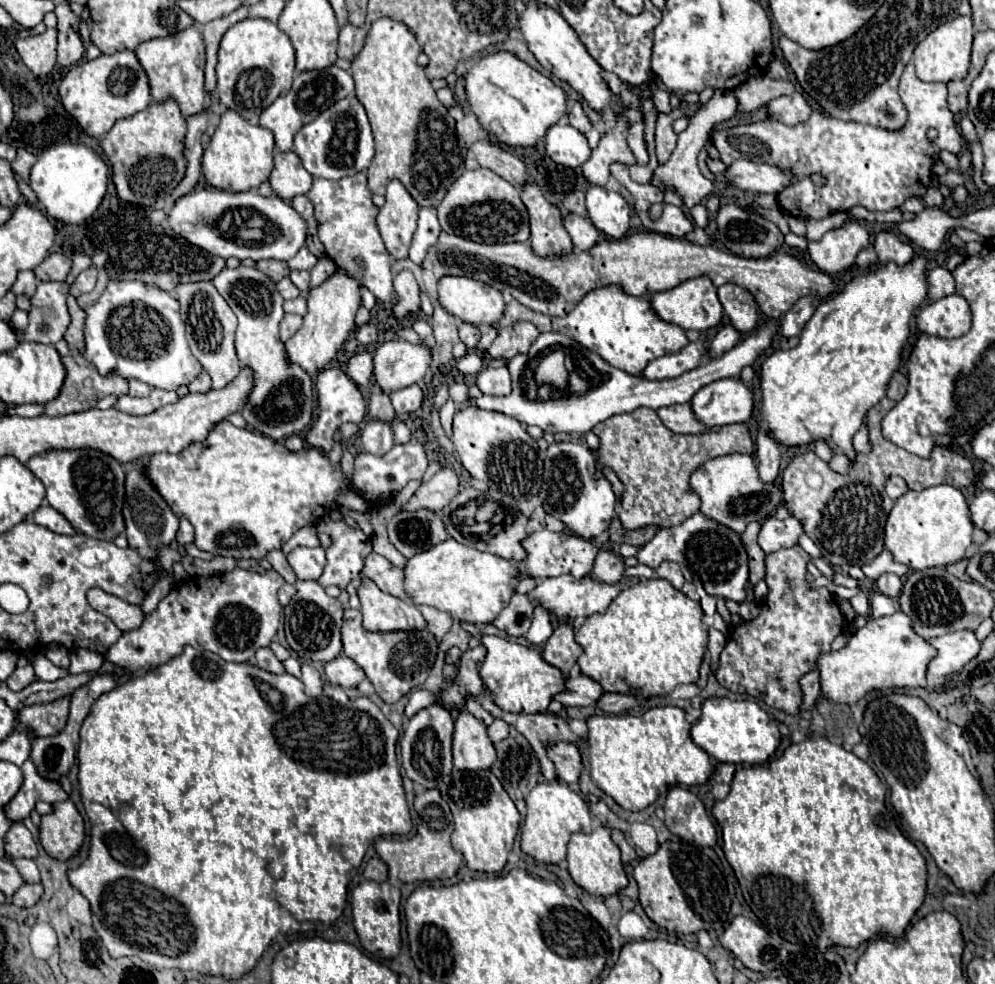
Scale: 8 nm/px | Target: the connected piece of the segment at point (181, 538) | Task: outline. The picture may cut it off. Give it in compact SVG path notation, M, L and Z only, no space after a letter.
M181 518L179 520L179 532L177 532L177 542L181 544L181 546L187 546L187 544L193 544L193 526L185 520L185 518Z

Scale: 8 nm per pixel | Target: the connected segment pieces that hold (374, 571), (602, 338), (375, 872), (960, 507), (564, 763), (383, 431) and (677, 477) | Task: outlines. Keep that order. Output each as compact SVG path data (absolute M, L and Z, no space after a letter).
M371 552L363 564L361 570L363 578L373 580L383 592L397 596L397 598L407 598L407 594L403 592L403 570L393 566L387 558Z
M605 286L589 292L567 316L553 318L553 330L591 348L611 366L633 376L641 374L651 360L681 352L689 344L679 326L663 322L655 316L647 300L623 294L619 286Z
M375 856L375 858L371 858L371 860L365 864L363 876L365 876L367 880L373 880L373 882L385 882L385 880L387 880L387 866Z
M939 484L925 490L907 490L895 500L893 510L885 524L885 548L893 554L893 560L905 564L911 570L923 570L931 566L949 566L965 558L971 546L973 522L969 518L969 506L961 490Z
M559 742L557 746L553 746L549 750L549 758L553 760L553 764L557 768L557 776L565 784L573 786L573 784L579 782L581 772L583 772L583 760L581 760L581 754L579 754L577 746Z
M367 420L361 432L361 448L373 456L385 456L393 448L393 432L381 420Z
M637 408L635 412L611 416L599 422L593 432L601 438L595 456L595 476L603 476L603 468L611 468L623 482L617 516L625 530L639 530L645 526L673 528L683 524L685 518L699 512L699 498L689 494L689 474L711 458L753 452L753 440L745 424L729 424L701 434L675 434L659 422L651 408Z

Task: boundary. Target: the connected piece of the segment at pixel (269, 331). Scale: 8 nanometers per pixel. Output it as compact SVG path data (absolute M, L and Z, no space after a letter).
M237 266L233 270L229 270L229 268L221 270L213 278L213 286L227 300L227 304L231 306L231 310L235 312L235 316L239 320L237 340L235 340L239 366L241 368L251 368L251 372L253 372L253 390L247 396L247 402L241 410L241 416L245 418L247 426L255 432L261 432L263 436L269 436L269 438L277 440L277 442L285 442L289 436L303 434L311 426L311 420L313 420L313 406L315 406L313 378L311 378L309 372L303 372L303 368L299 368L299 364L291 364L291 360L287 360L285 346L279 340L279 322L283 318L283 308L281 308L283 298L277 292L275 282L271 278L267 278L263 272L259 272L257 268Z

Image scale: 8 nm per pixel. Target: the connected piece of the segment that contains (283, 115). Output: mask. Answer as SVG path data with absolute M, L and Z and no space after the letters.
M335 64L325 68L325 70L311 70L311 72L301 72L299 76L295 76L291 90L287 92L287 96L279 96L267 110L263 110L261 118L259 118L259 126L267 128L273 132L275 136L275 146L281 152L291 150L293 146L293 136L295 132L309 124L311 120L315 120L323 110L327 110L331 104L335 104L337 100L349 96L355 90L355 84L351 80L351 76L337 68Z

